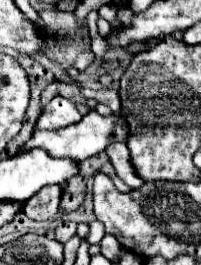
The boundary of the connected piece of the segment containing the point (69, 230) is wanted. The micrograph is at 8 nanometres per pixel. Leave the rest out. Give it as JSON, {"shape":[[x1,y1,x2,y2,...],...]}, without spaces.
{"shape":[[63,221,63,223,59,223,59,225,55,227,55,239,57,239,59,243,67,243,67,241,75,235,75,229,77,229,77,223,73,223,73,221]]}

